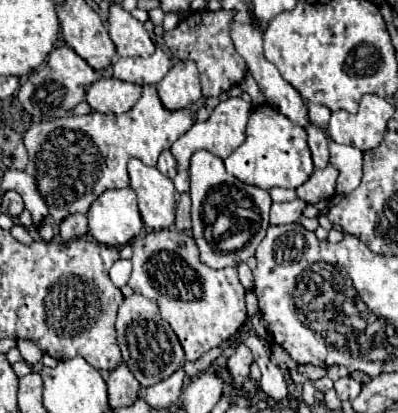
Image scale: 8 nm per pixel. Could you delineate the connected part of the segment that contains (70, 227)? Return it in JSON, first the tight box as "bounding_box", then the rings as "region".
{"bounding_box":[59,213,87,239],"region":[[[73,213],[59,223],[59,235],[63,239],[75,239],[87,233],[87,215]]]}

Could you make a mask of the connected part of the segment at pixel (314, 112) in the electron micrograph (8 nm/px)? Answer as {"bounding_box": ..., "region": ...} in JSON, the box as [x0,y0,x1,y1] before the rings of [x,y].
{"bounding_box":[305,101,331,131],"region":[[[305,101],[305,107],[307,107],[309,121],[311,121],[313,125],[317,125],[321,131],[327,131],[331,111],[329,111],[325,105],[319,105],[319,103],[313,103],[313,101]]]}

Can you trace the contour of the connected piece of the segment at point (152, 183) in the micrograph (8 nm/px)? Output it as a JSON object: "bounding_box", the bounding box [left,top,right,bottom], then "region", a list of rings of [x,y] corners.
{"bounding_box":[129,159,179,231],"region":[[[139,159],[129,161],[129,177],[131,187],[137,193],[143,223],[157,231],[171,227],[175,223],[175,209],[179,201],[173,181]]]}

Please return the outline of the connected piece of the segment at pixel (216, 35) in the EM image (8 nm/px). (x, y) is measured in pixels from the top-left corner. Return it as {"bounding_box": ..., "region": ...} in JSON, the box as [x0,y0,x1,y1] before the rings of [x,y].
{"bounding_box":[163,11,247,97],"region":[[[193,11],[189,17],[185,17],[173,31],[167,31],[163,35],[163,41],[167,49],[177,59],[191,59],[199,67],[201,75],[201,87],[203,95],[207,97],[219,97],[223,91],[229,91],[233,85],[239,85],[247,73],[245,59],[235,51],[231,39],[229,39],[229,23],[231,23],[231,11]]]}

